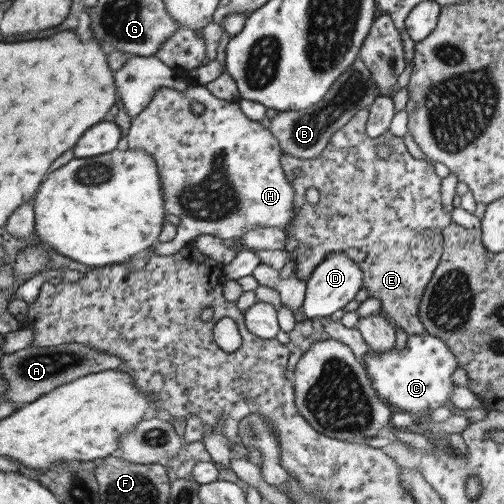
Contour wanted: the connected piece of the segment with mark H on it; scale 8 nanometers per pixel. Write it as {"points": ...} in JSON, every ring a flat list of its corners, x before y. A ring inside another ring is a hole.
{"points":[[190,86,185,91,178,91,172,88,158,88,152,102,141,110,139,114,132,119,130,130,126,134,128,140,128,148,142,149,154,157,156,165,158,165,158,173,162,179,162,195,164,195,164,209,169,214,175,214,180,217,180,224,177,227,177,234,171,241,165,243,158,242,154,246,154,254,158,256,170,256,174,252,178,252,187,243,194,241,196,237,202,234,211,234,221,238,224,242,231,243,237,239,239,242,240,236,244,236,250,230,256,228,278,228,284,231,286,224,290,224,294,220,294,186,290,183,290,179,284,175,284,169,280,165,280,156,283,150,280,148,278,139,270,132,270,129,265,128,260,121,251,120,246,117,240,109,239,100,226,101,216,96,213,96,206,86],[197,101,204,106,204,111,201,114,194,115,192,111,192,103]]}

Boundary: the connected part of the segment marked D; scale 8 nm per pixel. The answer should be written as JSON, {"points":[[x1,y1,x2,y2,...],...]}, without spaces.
{"points":[[334,253,326,257,306,280,301,317,330,317,337,310,344,309,349,302,355,300,358,290,363,288,363,277,362,269,344,253]]}

